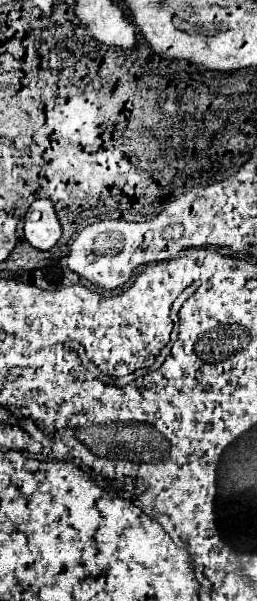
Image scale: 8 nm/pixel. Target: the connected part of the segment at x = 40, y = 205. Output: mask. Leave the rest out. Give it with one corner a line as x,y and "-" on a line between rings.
35,200
25,216
25,238
31,246
45,252
51,250
61,238
61,224
57,220
51,200

